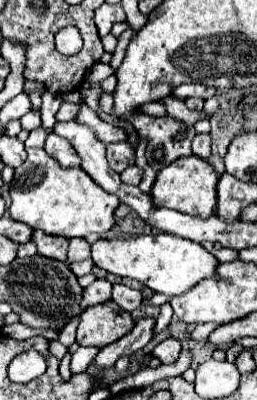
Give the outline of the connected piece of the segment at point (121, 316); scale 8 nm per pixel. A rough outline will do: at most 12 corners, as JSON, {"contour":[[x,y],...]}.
{"contour":[[118,304],[88,306],[76,342],[104,348],[134,328]]}

